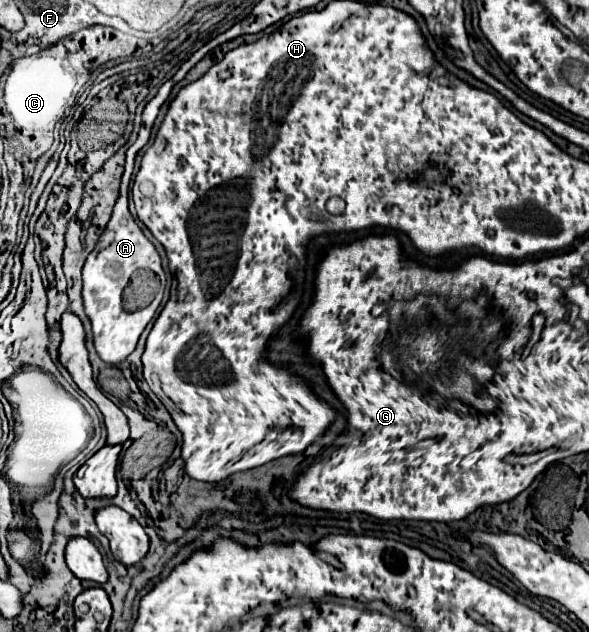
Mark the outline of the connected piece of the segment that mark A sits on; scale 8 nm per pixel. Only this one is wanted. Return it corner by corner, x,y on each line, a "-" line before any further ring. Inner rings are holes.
167,80
159,88
159,92
155,94
155,98
149,102
149,106
143,108
143,126
139,130
137,140
127,150
125,174
121,178
119,200
115,204
113,216
111,216
109,224
105,226
105,230
103,230
99,242
97,242
97,248
87,256
87,262
83,266
83,304
85,304
85,314
89,316
89,320
93,324
95,350
101,356
101,360
105,360
107,364
119,364
119,362
123,362
135,350
143,328
153,318
155,310
159,308
159,306
155,306
155,308
149,306
151,304
151,298
157,296
159,290
165,290
161,258
159,258
155,246
147,240
147,236
143,234
143,230
139,228
139,224
129,214
129,208
127,208
127,190
129,190
129,178
131,178
131,172
133,172
135,156
148,143
153,122
155,122
155,118
159,114
159,108
169,98
172,88
175,85
173,80
-
143,302
147,306
143,306
-
137,304
143,306
143,308
137,310

